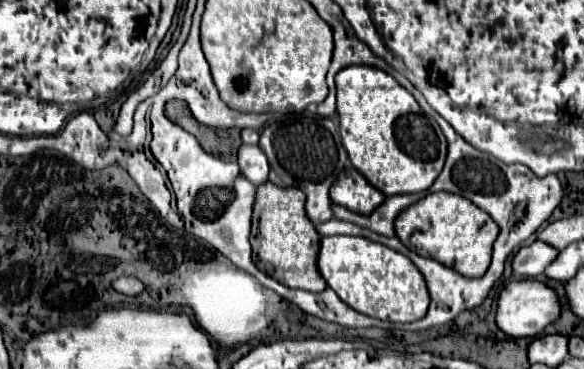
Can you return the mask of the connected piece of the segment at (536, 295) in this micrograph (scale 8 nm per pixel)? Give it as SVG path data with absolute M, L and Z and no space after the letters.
M510 279L498 295L498 309L496 309L496 325L508 337L534 337L546 325L556 321L560 315L560 303L554 289L548 289L544 283L534 279Z

